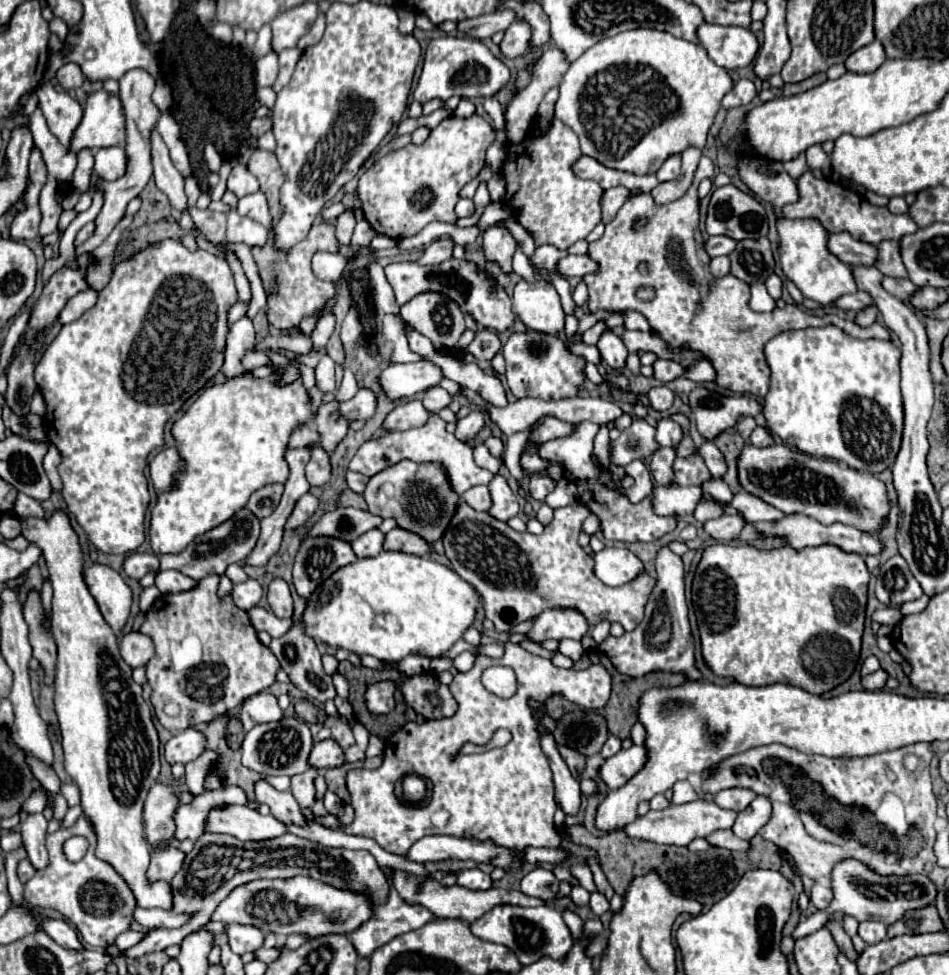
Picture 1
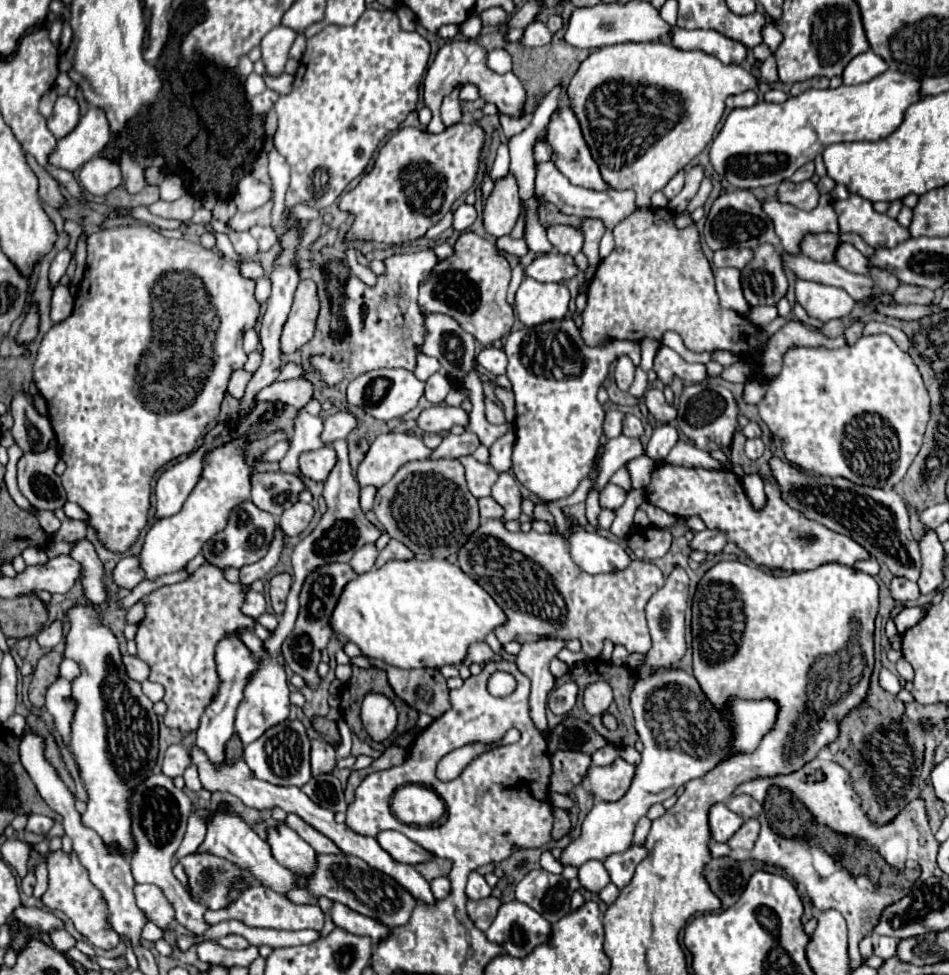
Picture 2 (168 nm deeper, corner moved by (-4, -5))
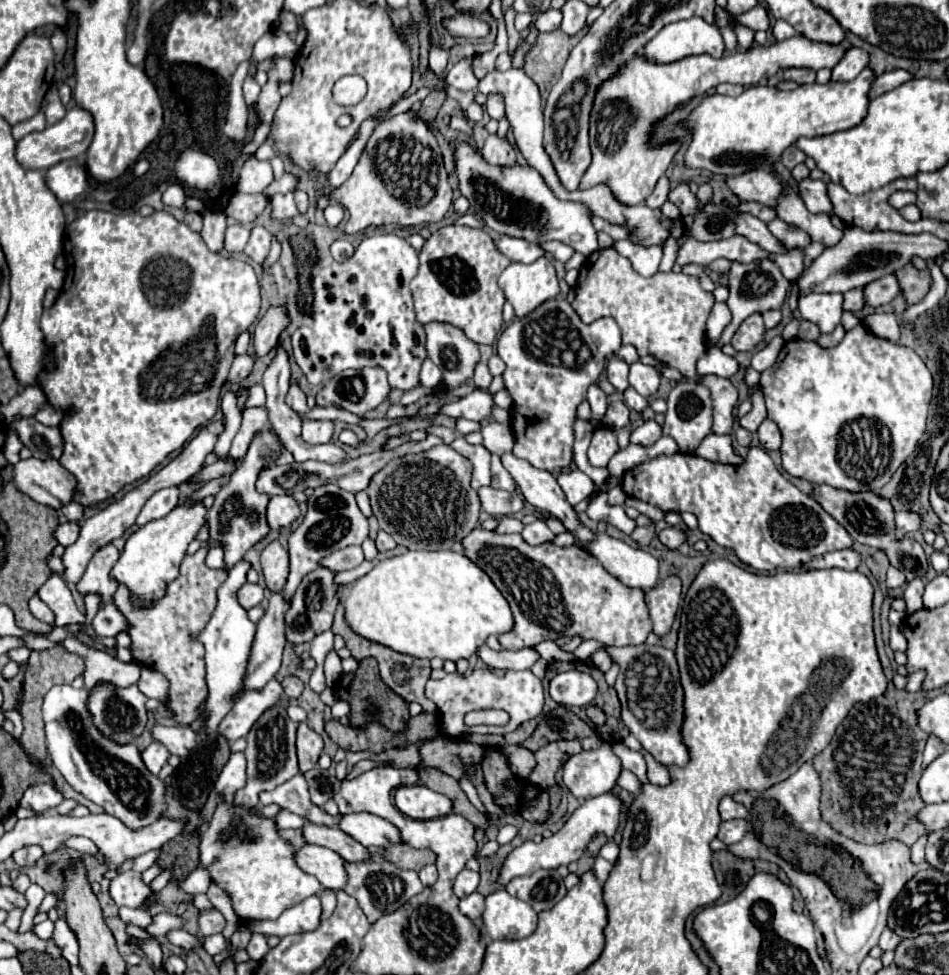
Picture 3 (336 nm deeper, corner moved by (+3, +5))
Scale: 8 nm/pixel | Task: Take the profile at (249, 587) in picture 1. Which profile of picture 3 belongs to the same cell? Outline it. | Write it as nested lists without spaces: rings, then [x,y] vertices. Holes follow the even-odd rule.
[[[246,583],[242,585],[242,589],[238,591],[238,603],[244,607],[244,609],[252,609],[256,605],[260,605],[260,601],[264,599],[264,591],[260,585],[256,583]]]

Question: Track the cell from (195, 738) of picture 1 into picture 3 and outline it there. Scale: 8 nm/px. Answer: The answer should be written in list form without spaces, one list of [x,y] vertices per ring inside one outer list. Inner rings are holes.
[[[154,741],[152,745],[148,745],[144,751],[142,751],[142,761],[146,763],[146,767],[152,771],[152,773],[160,773],[160,769],[168,763],[170,759],[170,751],[164,747],[164,745],[158,745],[158,741]]]

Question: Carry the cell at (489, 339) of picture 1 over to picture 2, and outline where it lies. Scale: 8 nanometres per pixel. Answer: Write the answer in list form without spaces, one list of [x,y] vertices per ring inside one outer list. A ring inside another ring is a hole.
[[[487,347],[477,355],[477,363],[493,375],[503,375],[507,369],[507,355],[495,347]]]

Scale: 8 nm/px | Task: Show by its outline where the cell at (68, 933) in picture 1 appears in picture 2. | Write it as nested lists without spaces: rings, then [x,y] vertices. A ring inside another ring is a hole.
[[[17,907],[13,911],[13,917],[23,923],[29,929],[41,931],[41,933],[49,933],[51,929],[63,929],[63,923],[49,911],[37,909],[37,907]]]

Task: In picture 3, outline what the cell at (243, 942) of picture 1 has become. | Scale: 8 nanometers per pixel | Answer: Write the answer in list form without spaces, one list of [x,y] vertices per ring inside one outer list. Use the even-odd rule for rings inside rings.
[[[202,911],[200,915],[200,931],[204,937],[214,935],[214,933],[222,933],[226,927],[226,919],[222,917],[220,911]]]

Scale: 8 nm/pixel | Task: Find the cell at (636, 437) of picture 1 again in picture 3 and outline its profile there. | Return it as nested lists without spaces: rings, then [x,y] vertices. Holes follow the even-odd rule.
[[[612,401],[608,405],[604,419],[602,419],[602,425],[606,425],[608,429],[614,429],[614,431],[630,425],[630,409],[626,407],[626,403],[624,401]]]

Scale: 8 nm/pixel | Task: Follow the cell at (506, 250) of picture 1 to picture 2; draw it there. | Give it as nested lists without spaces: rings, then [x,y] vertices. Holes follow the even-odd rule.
[[[511,173],[497,179],[485,201],[485,231],[493,237],[509,235],[519,217],[519,187]]]

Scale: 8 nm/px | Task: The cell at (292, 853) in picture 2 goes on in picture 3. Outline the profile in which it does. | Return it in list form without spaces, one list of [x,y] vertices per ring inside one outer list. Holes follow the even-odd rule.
[[[306,843],[304,847],[294,849],[294,861],[304,873],[314,875],[326,889],[338,891],[348,879],[344,871],[344,859],[330,849]]]

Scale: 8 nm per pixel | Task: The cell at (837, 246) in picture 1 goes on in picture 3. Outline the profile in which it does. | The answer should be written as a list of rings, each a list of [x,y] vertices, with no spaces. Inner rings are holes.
[[[778,217],[768,225],[768,229],[772,231],[772,235],[774,235],[782,245],[786,245],[786,247],[790,247],[790,249],[794,249],[794,247],[806,249],[806,247],[812,243],[810,237],[806,237],[806,233],[802,233],[802,229],[794,227],[794,225],[786,225],[786,221],[782,221],[782,219],[778,219]]]

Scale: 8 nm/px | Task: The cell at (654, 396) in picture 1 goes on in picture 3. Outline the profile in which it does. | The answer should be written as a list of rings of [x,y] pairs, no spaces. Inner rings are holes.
[[[632,363],[630,365],[630,385],[642,395],[650,397],[658,391],[660,385],[660,375],[656,373],[654,367],[642,365],[642,363]]]

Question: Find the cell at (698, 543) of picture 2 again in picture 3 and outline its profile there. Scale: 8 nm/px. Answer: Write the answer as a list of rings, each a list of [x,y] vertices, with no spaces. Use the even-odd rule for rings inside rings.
[[[666,527],[664,531],[658,533],[658,539],[662,541],[664,547],[678,549],[684,541],[688,541],[688,529],[686,531],[680,531],[680,529],[674,529],[674,527]]]

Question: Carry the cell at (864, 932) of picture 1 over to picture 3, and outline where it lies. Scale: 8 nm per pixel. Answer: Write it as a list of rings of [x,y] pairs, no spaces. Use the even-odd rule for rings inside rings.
[[[884,929],[884,933],[880,935],[880,941],[878,941],[878,945],[880,945],[884,951],[894,951],[898,943],[900,943],[900,937],[898,937],[894,931],[890,931],[890,929]]]

